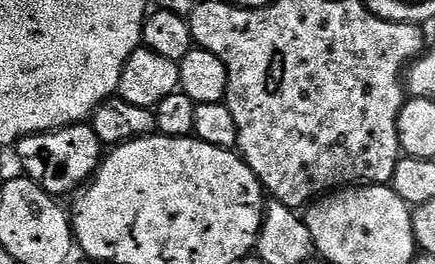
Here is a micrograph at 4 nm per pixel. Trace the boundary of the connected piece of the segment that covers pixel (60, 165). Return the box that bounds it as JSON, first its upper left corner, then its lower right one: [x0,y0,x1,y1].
[17,122,105,197]

